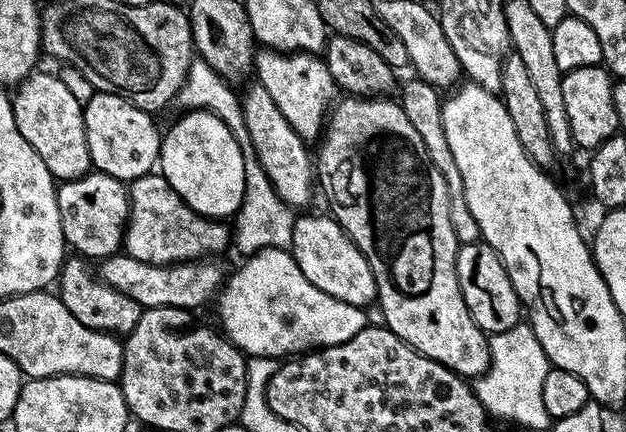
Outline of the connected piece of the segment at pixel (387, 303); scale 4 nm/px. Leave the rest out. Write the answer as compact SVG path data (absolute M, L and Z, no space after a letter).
M344 97L331 108L326 120L326 126L319 140L320 159L318 155L318 183L324 186L328 194L328 203L331 214L334 216L341 229L354 241L356 248L363 253L370 269L374 273L376 282L376 298L378 308L384 314L383 326L389 327L402 341L406 341L416 351L421 351L426 357L430 357L435 363L450 368L461 377L479 377L488 370L492 358L488 352L489 336L474 321L470 309L466 309L466 301L462 297L462 289L458 285L458 273L456 272L456 234L454 225L450 221L450 197L446 181L442 181L442 173L434 169L430 161L430 153L426 153L426 145L422 145L422 137L418 137L414 125L406 118L406 113L401 109L399 102L392 97Z

